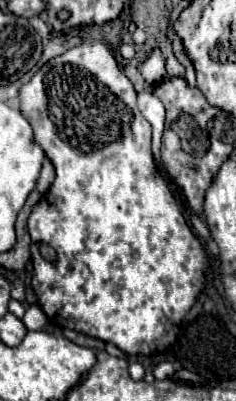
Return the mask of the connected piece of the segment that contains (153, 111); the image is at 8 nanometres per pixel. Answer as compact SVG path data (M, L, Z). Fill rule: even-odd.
M149 89L137 95L137 105L139 105L139 111L143 113L143 117L153 127L153 159L159 167L163 167L163 161L161 161L161 133L163 133L163 121L165 121L165 107Z

